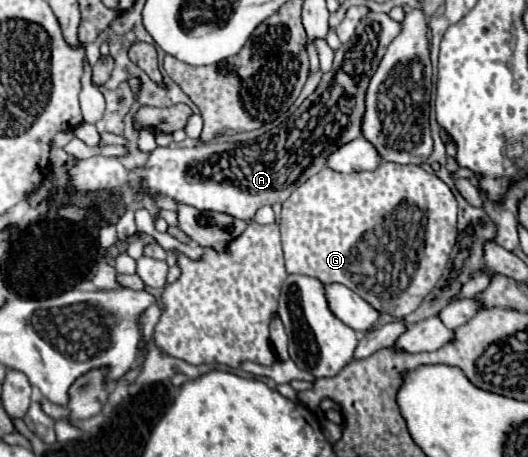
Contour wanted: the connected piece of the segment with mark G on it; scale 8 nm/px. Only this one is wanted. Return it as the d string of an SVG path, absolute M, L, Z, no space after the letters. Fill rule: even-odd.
M381 163L375 171L359 171L359 173L337 173L331 169L323 169L317 175L313 175L309 181L299 185L291 197L283 203L281 211L281 239L283 239L283 251L285 251L285 265L289 273L299 273L299 275L309 275L319 279L321 283L343 283L351 291L355 291L361 299L365 299L371 307L375 307L379 313L389 313L391 317L403 319L411 315L421 301L431 293L435 283L439 281L447 261L449 253L457 241L457 201L451 193L451 189L431 173L425 173L417 165L399 165L399 163Z

